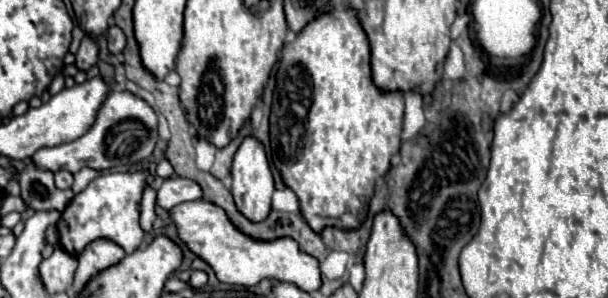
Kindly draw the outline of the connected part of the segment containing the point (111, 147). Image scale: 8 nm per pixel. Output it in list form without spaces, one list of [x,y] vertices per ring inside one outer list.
[[[123,90],[123,92],[111,92],[107,100],[103,102],[95,124],[87,134],[73,142],[65,142],[61,146],[53,148],[41,148],[33,154],[33,162],[37,166],[45,166],[45,170],[69,170],[71,174],[79,172],[83,166],[95,168],[95,170],[123,170],[129,164],[135,164],[139,160],[145,160],[153,154],[155,144],[159,140],[157,132],[159,120],[155,110],[139,96]]]

